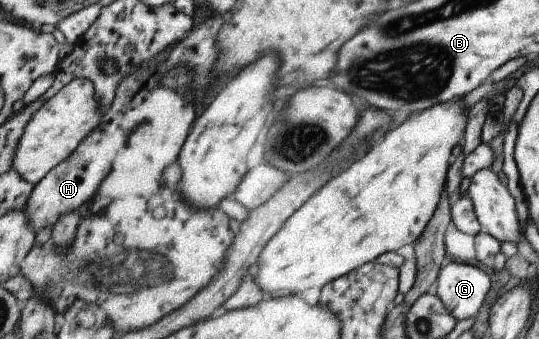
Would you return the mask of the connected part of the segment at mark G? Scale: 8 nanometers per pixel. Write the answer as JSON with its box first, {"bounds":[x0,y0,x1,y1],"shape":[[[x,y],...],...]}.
{"bounds":[436,262,492,319],"shape":[[[452,262],[440,271],[436,294],[458,319],[475,317],[492,288],[484,270],[472,264]]]}

